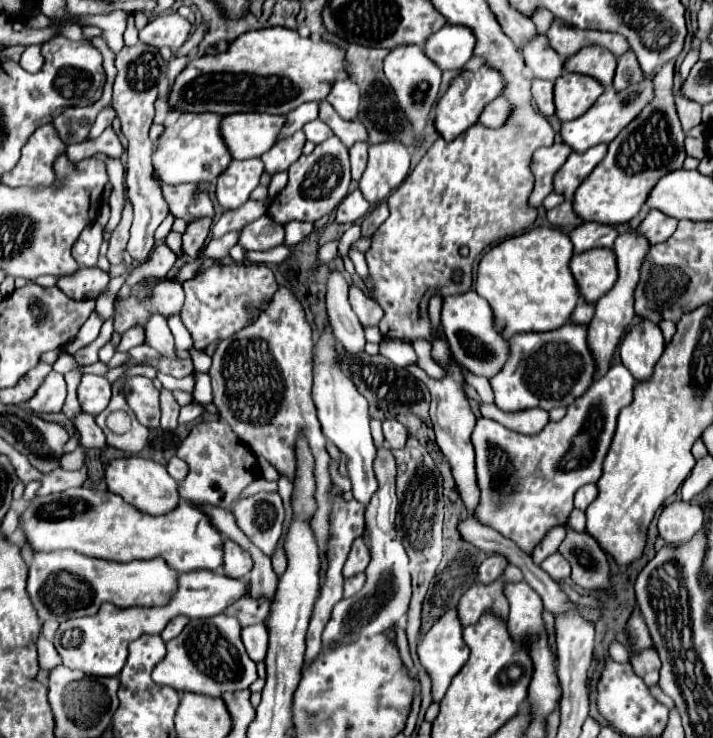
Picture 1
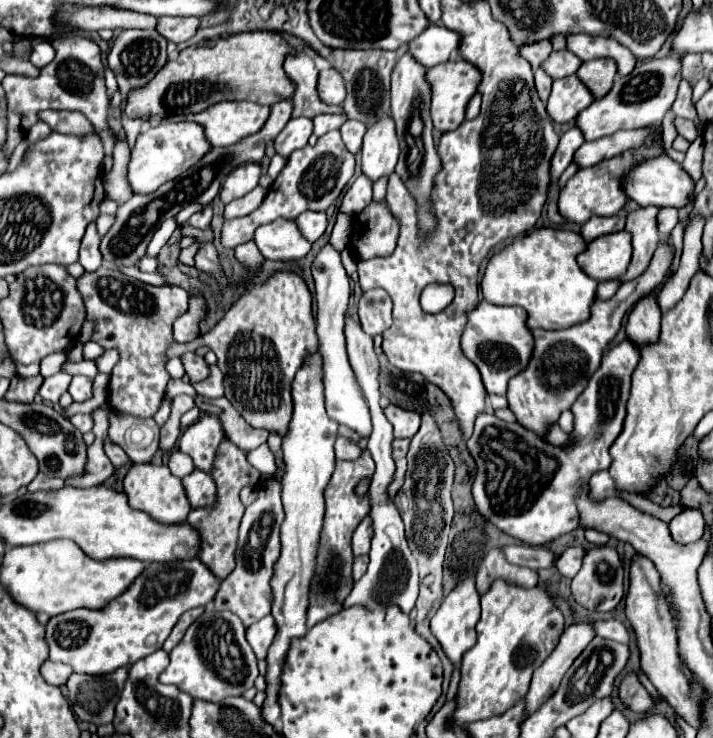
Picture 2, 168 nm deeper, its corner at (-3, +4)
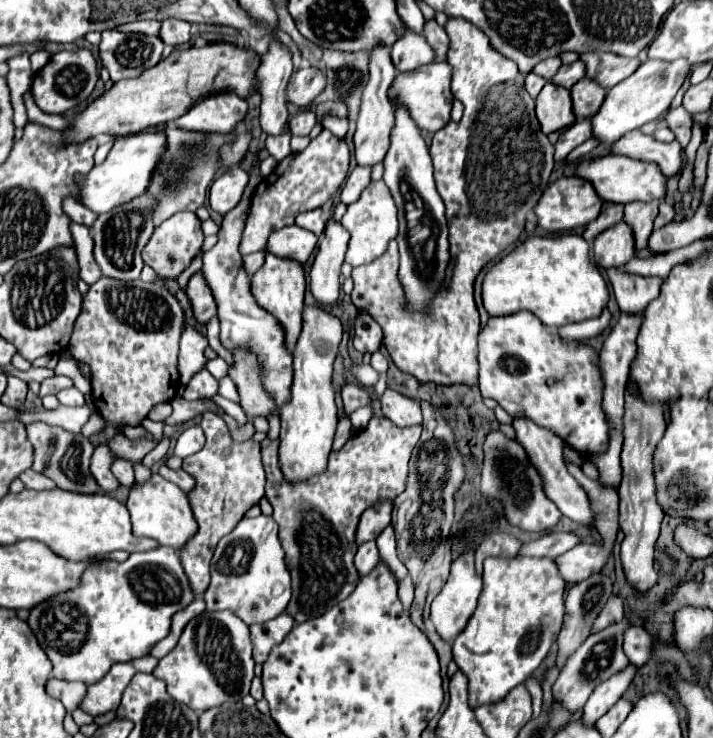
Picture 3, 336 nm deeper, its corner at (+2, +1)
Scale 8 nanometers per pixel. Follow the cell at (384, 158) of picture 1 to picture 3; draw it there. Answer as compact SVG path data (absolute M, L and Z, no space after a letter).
M376 45L370 51L370 61L368 61L368 83L364 87L362 93L362 105L360 105L360 113L358 113L358 121L356 121L356 133L354 133L354 147L356 147L356 161L360 165L376 165L384 159L386 151L388 151L388 143L390 143L390 133L394 127L394 107L388 103L388 87L392 83L392 79L396 77L396 69L390 61L390 49L384 45Z

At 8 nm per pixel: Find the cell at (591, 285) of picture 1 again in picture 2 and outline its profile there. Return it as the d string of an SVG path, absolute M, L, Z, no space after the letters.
M625 230L589 242L587 248L577 256L581 270L597 282L617 280L619 276L623 276L629 260L631 244Z

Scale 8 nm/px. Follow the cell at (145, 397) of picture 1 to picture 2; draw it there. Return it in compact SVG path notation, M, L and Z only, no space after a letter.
M101 266L97 272L85 272L81 278L77 278L77 290L85 298L87 308L87 320L97 320L97 330L93 334L93 340L101 344L103 348L117 348L121 354L121 360L113 368L111 384L109 384L109 404L115 412L123 414L135 414L141 418L153 418L155 412L161 408L161 402L165 398L165 386L169 380L169 374L165 370L165 350L173 342L171 326L181 312L187 308L187 292L181 286L151 286L141 280L129 278L121 274L119 270Z

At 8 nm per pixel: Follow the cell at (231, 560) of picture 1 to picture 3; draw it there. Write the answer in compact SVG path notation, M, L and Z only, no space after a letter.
M204 413L200 427L206 435L206 445L196 455L186 457L182 465L182 469L196 481L194 489L188 493L188 501L198 523L198 533L180 549L182 567L194 595L202 595L210 583L210 559L216 543L236 527L236 523L250 507L258 505L258 501L264 497L266 485L266 475L260 459L260 443L236 443L230 437L230 429L224 419L214 413Z

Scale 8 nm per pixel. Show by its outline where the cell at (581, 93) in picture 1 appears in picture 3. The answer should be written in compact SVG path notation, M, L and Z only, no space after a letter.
M546 83L536 97L536 117L544 135L572 125L576 117L572 115L570 91L554 83Z

